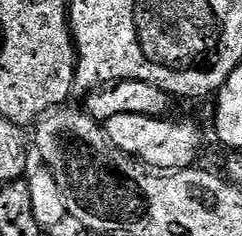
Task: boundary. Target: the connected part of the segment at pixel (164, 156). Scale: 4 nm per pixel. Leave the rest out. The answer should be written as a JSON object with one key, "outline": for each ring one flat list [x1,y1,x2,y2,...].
{"outline":[[122,113,122,117,110,117,106,130,110,141,118,149,140,159,155,170,185,171,197,162,195,159,200,151,200,131,188,119,175,123,172,117]]}

